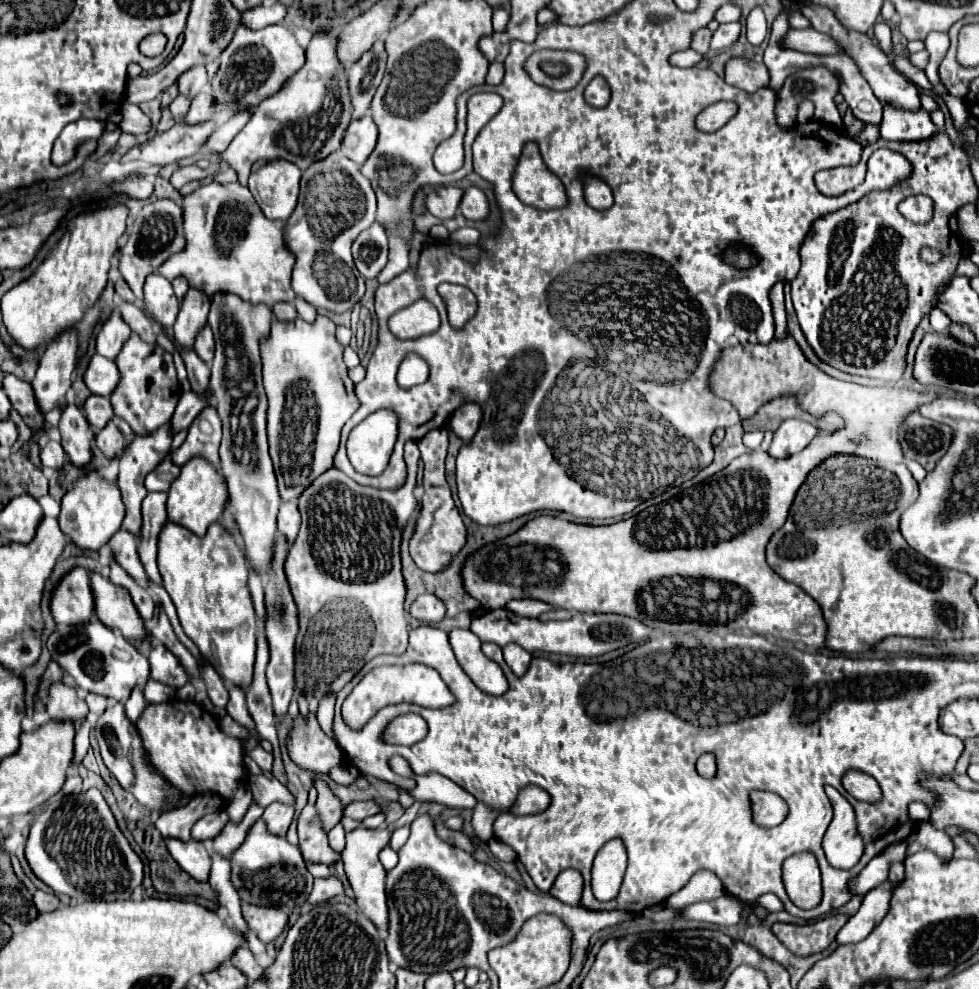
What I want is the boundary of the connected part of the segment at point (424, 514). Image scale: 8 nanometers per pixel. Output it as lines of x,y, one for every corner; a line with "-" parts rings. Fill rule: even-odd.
448,428
430,430
422,440
418,440
418,448
421,460
424,460
424,496
422,496
422,508
416,522
416,532
410,540
410,554
418,568
426,572
442,572
450,566
454,556
464,548
466,544
466,526
458,514
458,508
452,500
450,486
446,482
444,474
444,458
448,450

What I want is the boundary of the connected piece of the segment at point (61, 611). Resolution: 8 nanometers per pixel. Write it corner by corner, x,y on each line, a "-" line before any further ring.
74,568
52,594
52,616
58,624
82,624
94,614
94,594
90,586
90,572

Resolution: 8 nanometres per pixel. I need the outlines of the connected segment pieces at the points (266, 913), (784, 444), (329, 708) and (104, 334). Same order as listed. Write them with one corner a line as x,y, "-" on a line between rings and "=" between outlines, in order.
244,904
242,916
244,916
248,928
254,930
262,942
270,942
270,940
278,938
288,924
288,914
280,908
=
798,418
784,420
780,428
774,432
770,456
786,458
796,452
802,452
814,436
816,436
816,426
812,426
810,422
804,422
=
334,692
324,694
322,700
320,700
320,706
318,706
318,712
316,712
318,722
320,722
320,728
322,728
328,736
332,736
330,730
332,730
332,718
334,718
334,702
336,702
336,694
334,694
=
114,310
110,318
104,322
102,332
98,332
96,336
96,350
100,356
116,360
118,352
122,350
122,344
126,344
128,338
130,338
130,328
126,326
126,322
122,322
120,314

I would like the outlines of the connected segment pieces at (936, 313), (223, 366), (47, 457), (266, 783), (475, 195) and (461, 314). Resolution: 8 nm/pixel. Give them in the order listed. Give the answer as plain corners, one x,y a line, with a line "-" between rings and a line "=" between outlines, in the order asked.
932,308
932,312
930,312
930,328
932,328
934,334
944,334
948,330
950,322
952,320
940,308
=
216,294
214,300
212,300
212,306
210,306
210,316
208,316
208,324
214,332
214,338
216,338
216,356
214,356
214,364
212,364
212,376
210,376
210,388
214,392
214,398
216,398
216,410
218,410
218,416
222,420
222,430
224,430
224,436
222,436
222,446
220,446
220,458
222,458
222,474
228,482
228,492
230,492
230,498
232,498
232,508
234,508
234,516
236,516
236,524
238,524
238,530
242,534
242,540
244,540
244,552
246,552
246,560
252,568
260,570
264,574
264,570
268,570
270,566
270,558
272,558
272,548
274,548
274,538
276,538
276,514
278,514
278,506
280,506
280,494
278,494
278,486
276,486
276,476
274,476
274,468
272,468
272,460
268,456
268,440
266,440
266,394
264,394
264,386
262,386
262,358
260,358
260,342
264,340
266,334
270,334
270,322
272,322
272,310
264,304
258,304
258,306
252,306
252,304
246,304
242,302
238,296
222,296
222,294
=
48,440
48,444
44,444
42,452
40,452
40,460
44,468
50,470
60,470
64,466
64,450
60,446
58,440
=
263,774
250,776
249,784
253,800
263,808
275,801
290,806
295,804
292,793
274,777
268,779
=
472,186
464,192
464,198
460,202
460,212
470,220
486,220
490,216
490,202
480,188
=
440,284
438,294
446,300
448,320
454,330
462,330
464,324
476,314
476,296
466,286

